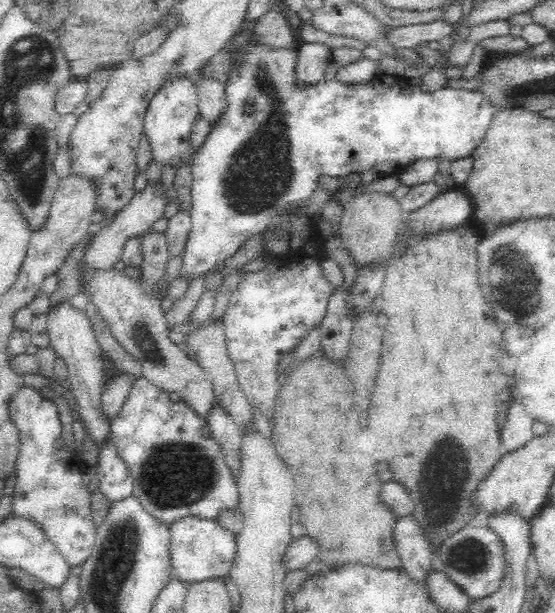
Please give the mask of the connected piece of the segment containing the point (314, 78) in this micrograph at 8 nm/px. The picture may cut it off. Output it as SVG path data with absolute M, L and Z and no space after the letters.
M304 43L297 46L296 61L294 61L294 86L298 90L316 85L323 79L324 69L331 60L328 48L315 43Z

